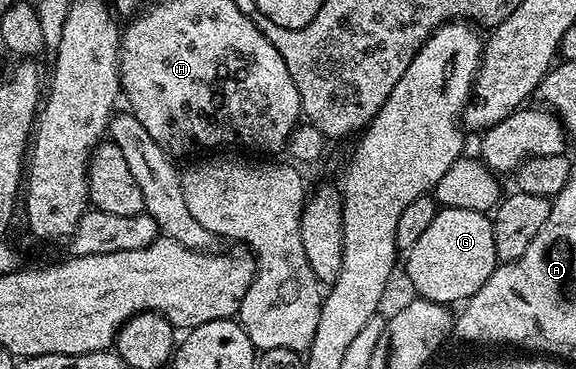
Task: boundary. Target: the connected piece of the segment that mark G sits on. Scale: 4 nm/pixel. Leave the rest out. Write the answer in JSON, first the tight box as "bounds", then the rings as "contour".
{"bounds":[404,208,499,304],"contour":[[[468,208],[439,209],[432,224],[428,224],[420,240],[405,255],[404,266],[405,262],[406,274],[417,297],[443,304],[465,303],[499,265],[493,221],[486,214],[468,212]]]}

